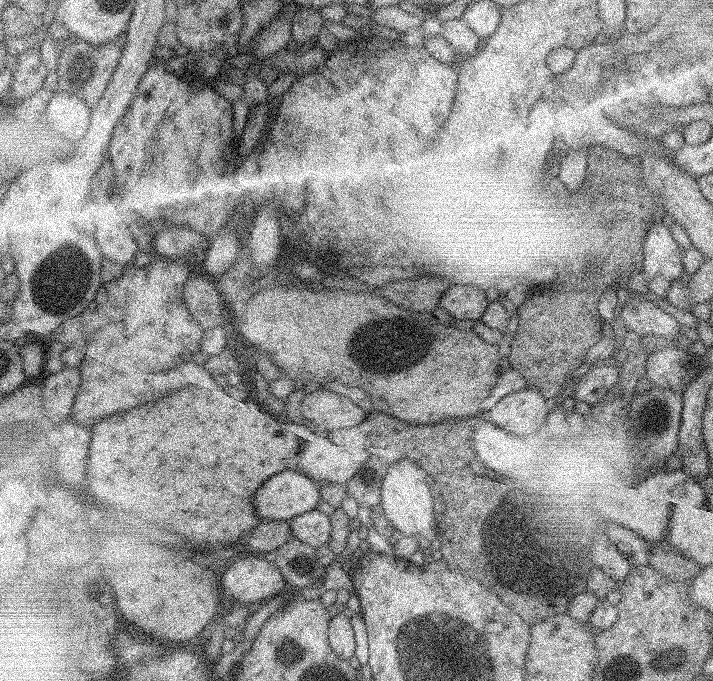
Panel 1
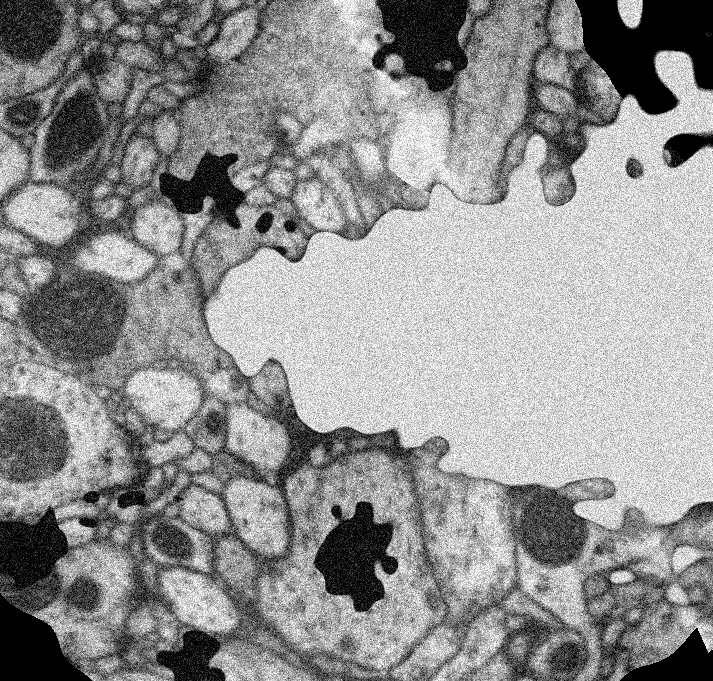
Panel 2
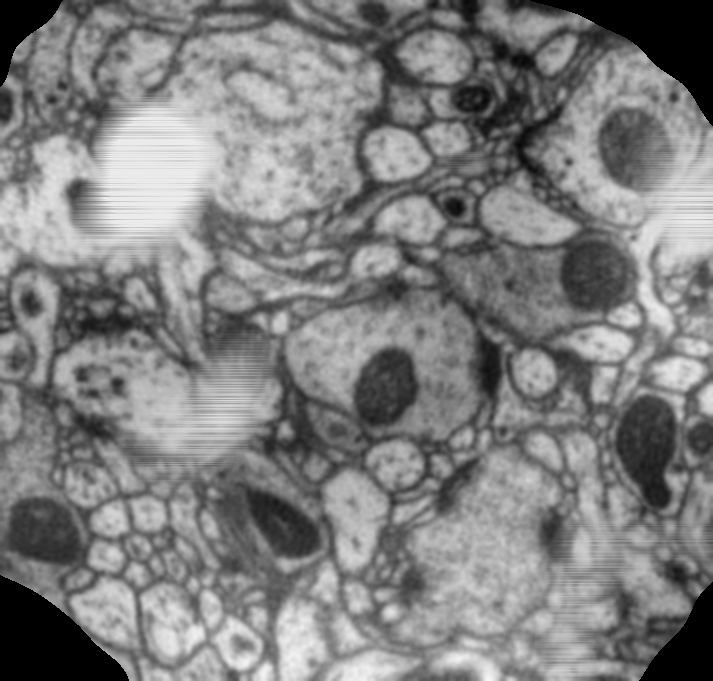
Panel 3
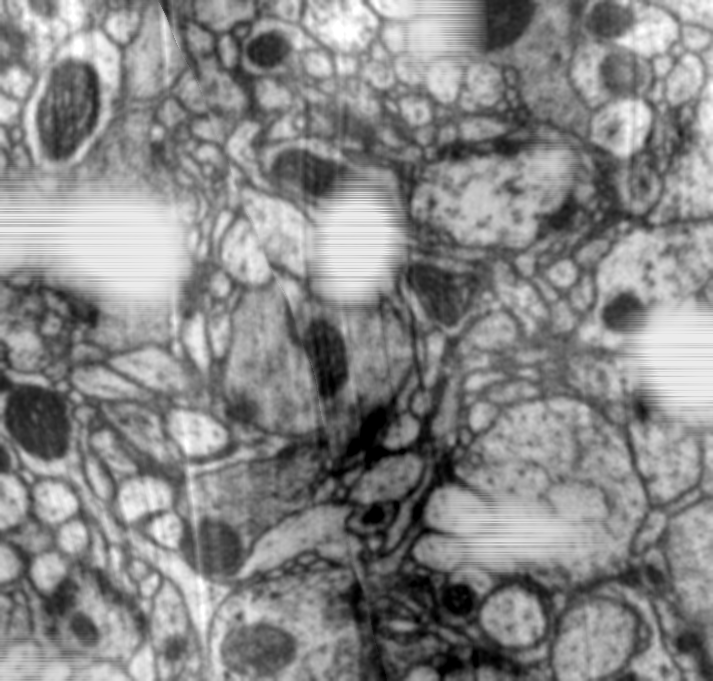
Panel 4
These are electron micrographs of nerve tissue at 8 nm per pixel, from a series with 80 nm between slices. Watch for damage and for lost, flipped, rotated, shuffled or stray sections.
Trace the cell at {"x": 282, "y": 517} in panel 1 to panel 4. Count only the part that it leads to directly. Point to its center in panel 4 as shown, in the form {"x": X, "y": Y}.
{"x": 450, "y": 508}

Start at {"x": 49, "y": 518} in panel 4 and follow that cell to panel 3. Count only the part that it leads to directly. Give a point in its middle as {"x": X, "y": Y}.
{"x": 672, "y": 371}

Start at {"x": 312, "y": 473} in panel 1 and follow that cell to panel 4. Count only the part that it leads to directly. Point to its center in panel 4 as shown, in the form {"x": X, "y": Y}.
{"x": 392, "y": 478}

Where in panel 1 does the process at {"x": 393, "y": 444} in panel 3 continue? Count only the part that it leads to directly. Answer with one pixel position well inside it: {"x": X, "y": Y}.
{"x": 465, "y": 303}

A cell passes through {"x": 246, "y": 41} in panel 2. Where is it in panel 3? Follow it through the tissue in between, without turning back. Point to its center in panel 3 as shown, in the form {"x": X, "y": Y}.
{"x": 580, "y": 559}

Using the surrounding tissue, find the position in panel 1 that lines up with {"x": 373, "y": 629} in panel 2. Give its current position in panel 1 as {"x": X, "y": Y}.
{"x": 141, "y": 478}

